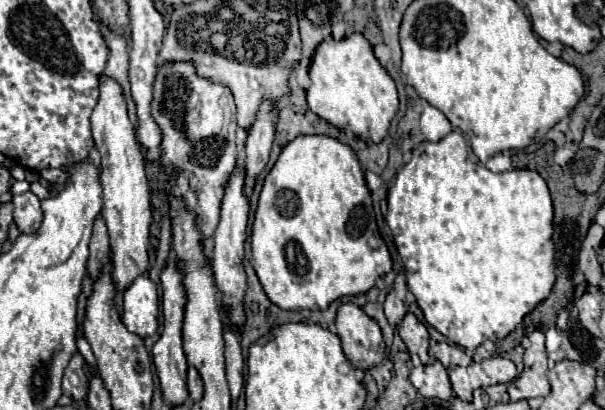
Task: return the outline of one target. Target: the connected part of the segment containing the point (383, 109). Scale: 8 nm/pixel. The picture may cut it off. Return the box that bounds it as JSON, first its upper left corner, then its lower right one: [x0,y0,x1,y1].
[307,34,399,144]

